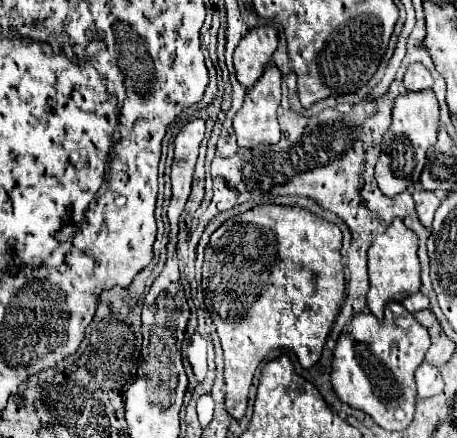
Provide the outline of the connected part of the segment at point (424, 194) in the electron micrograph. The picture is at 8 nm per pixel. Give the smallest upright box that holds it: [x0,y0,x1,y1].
[413,190,439,230]

